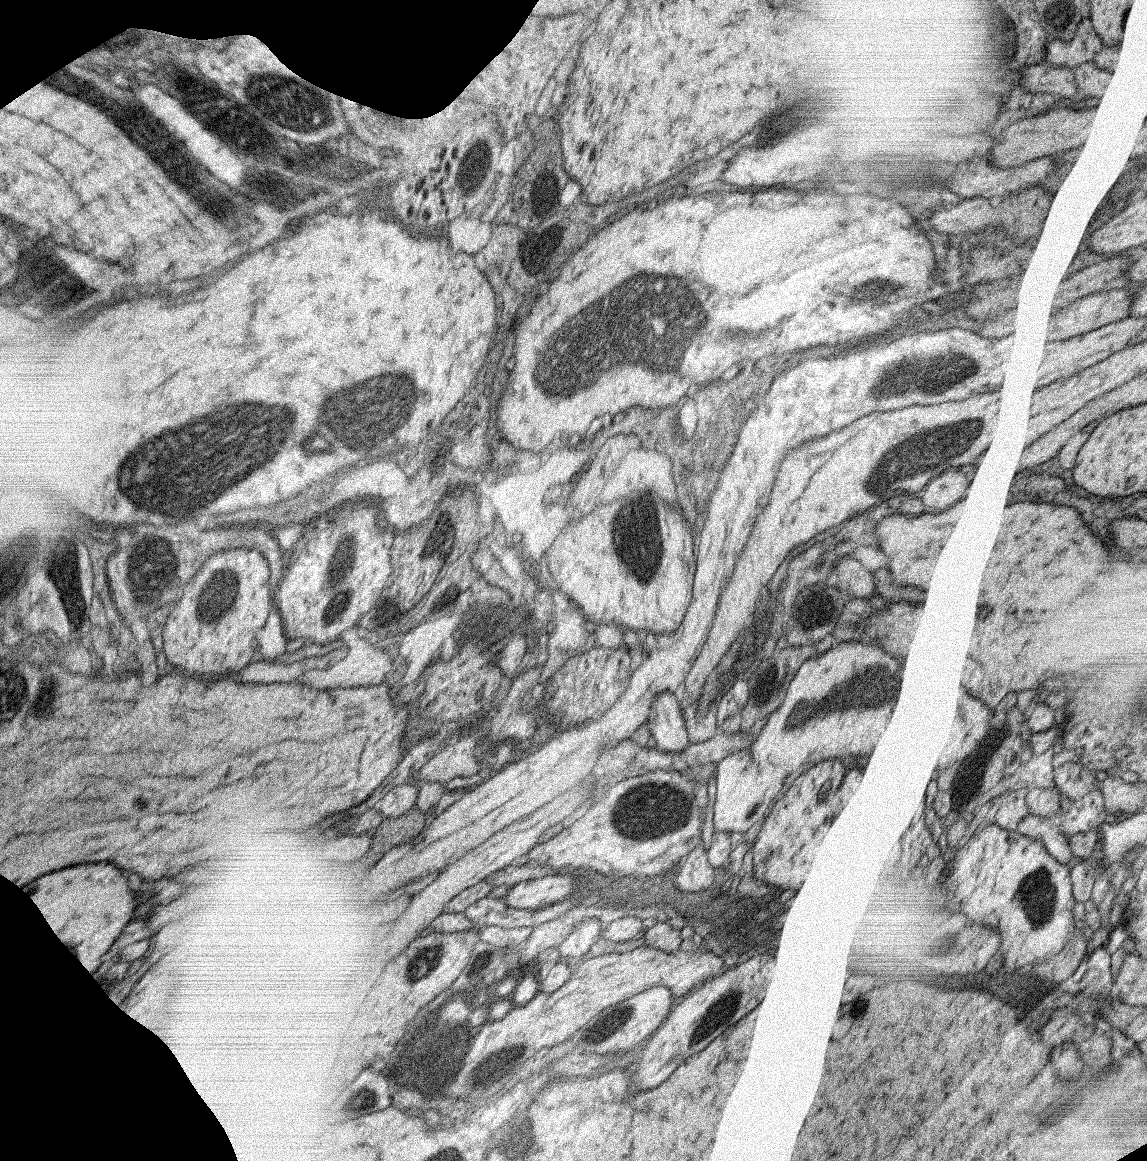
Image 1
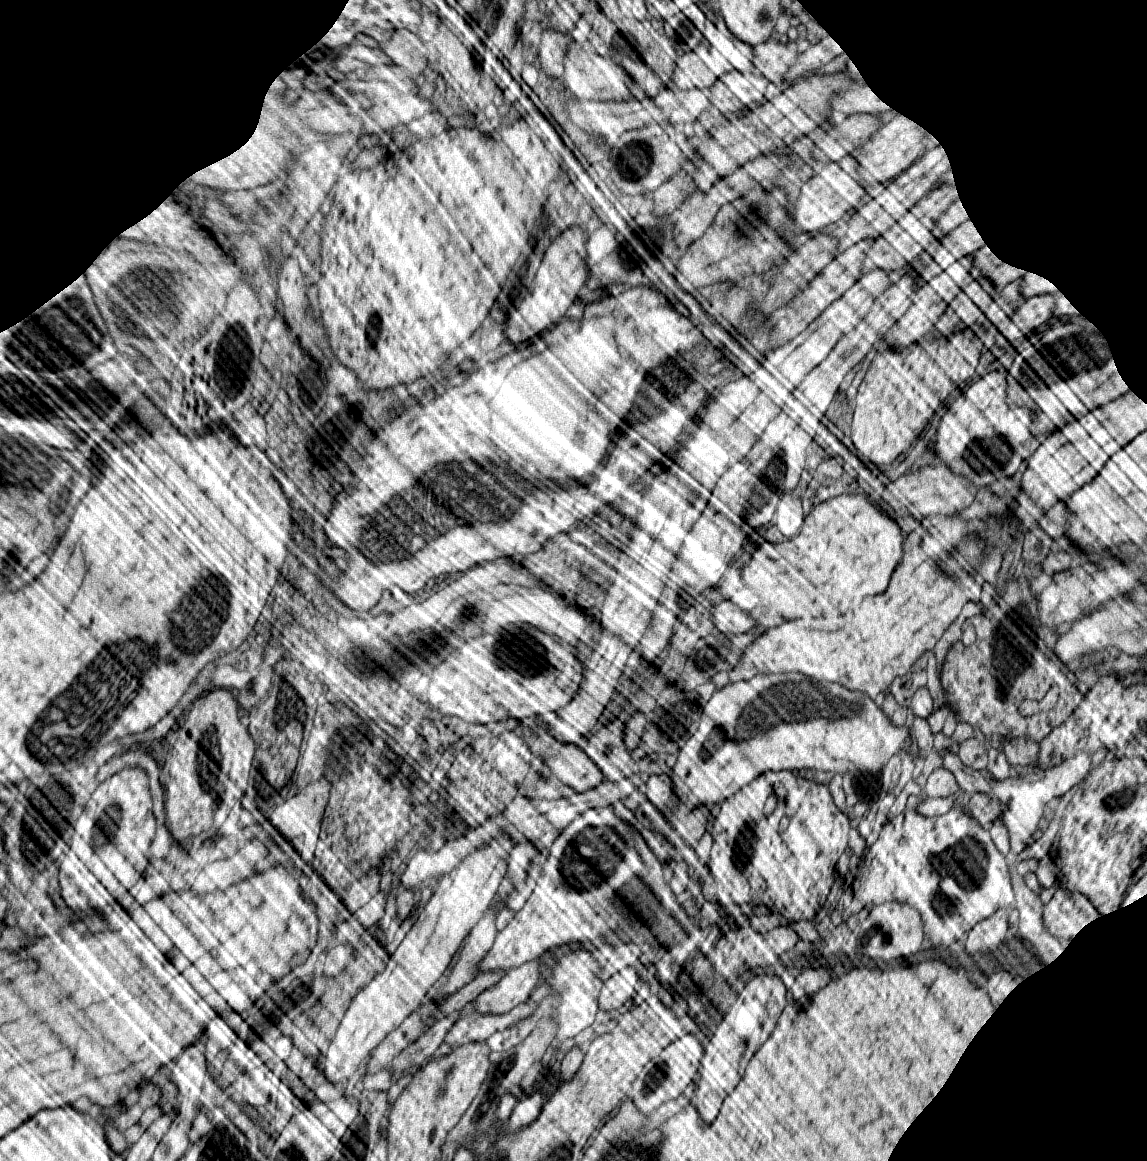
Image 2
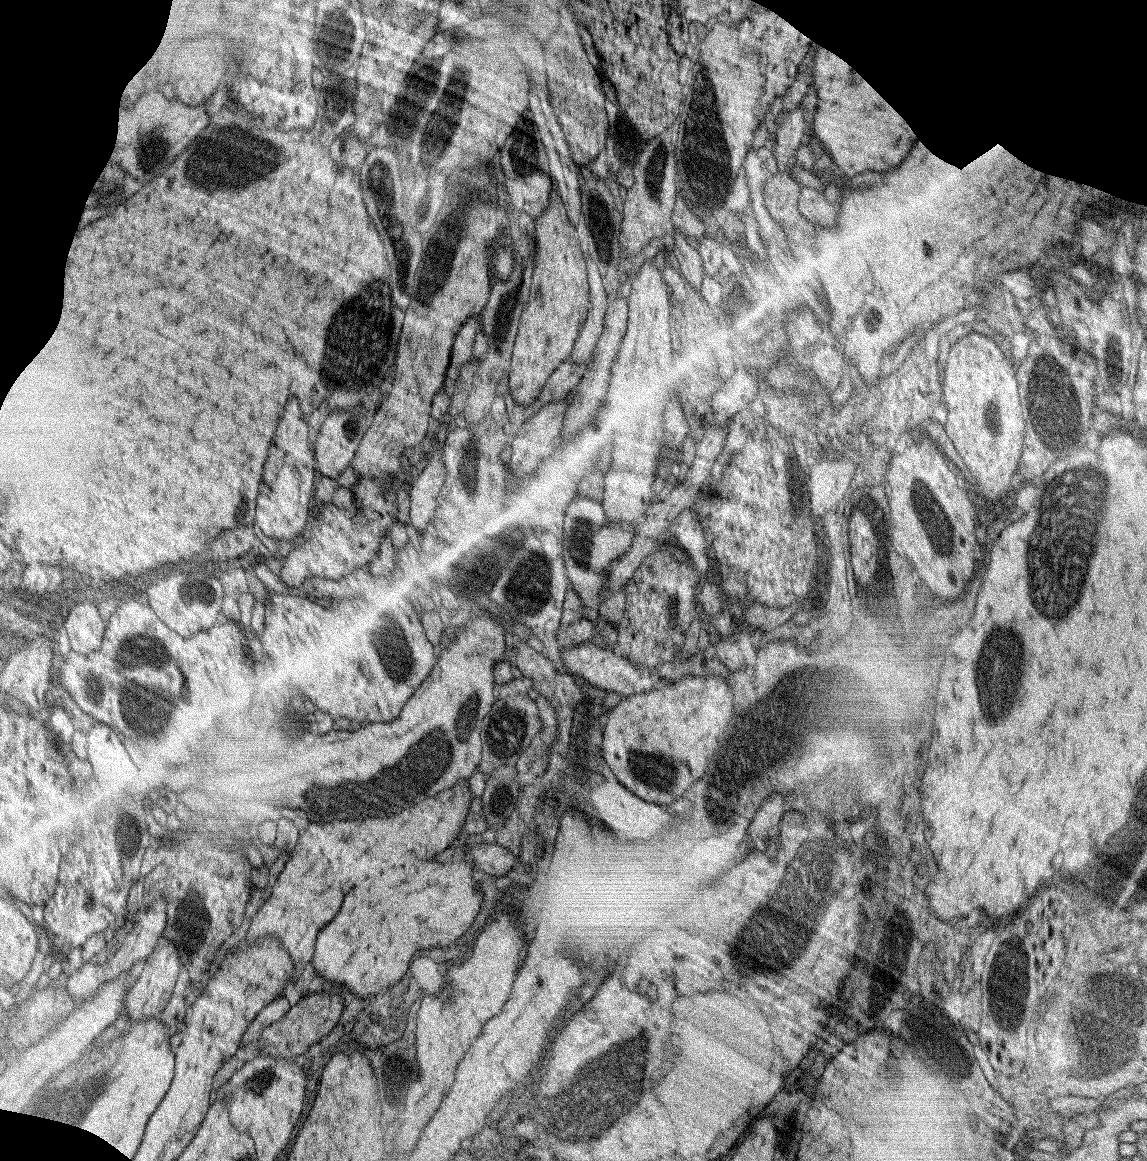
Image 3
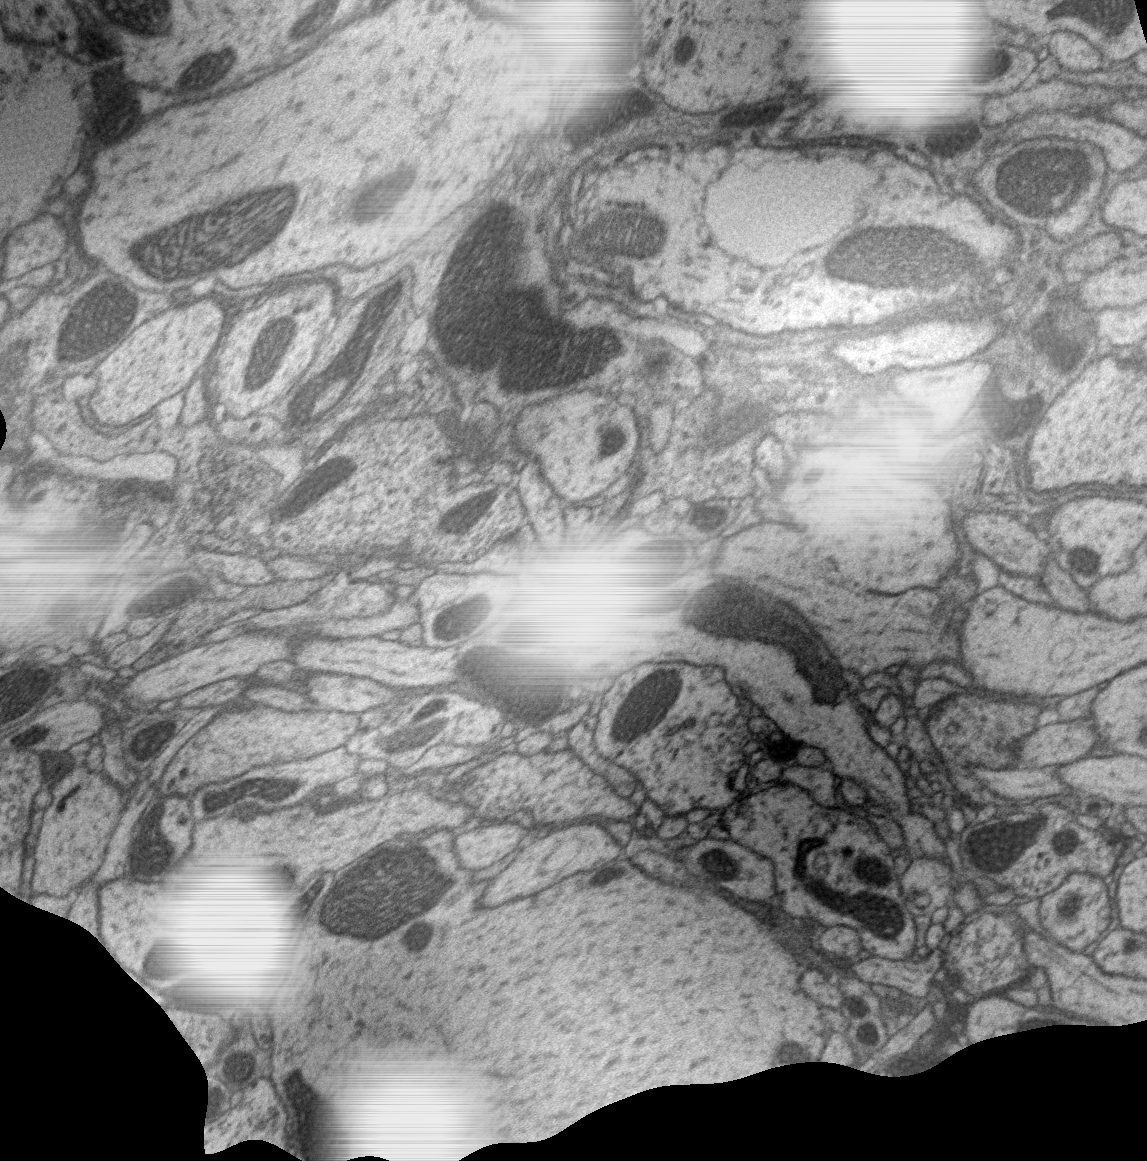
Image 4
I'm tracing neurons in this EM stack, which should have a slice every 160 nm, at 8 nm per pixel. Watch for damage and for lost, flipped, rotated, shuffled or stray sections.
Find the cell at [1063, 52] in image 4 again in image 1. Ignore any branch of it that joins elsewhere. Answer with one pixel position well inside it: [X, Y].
[1100, 85]

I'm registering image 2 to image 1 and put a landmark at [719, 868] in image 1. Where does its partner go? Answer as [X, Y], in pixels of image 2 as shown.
[687, 883]

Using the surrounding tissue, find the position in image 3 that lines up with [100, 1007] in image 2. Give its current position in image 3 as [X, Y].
[918, 262]

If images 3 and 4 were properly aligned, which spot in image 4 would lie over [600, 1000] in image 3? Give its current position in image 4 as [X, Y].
[817, 303]

